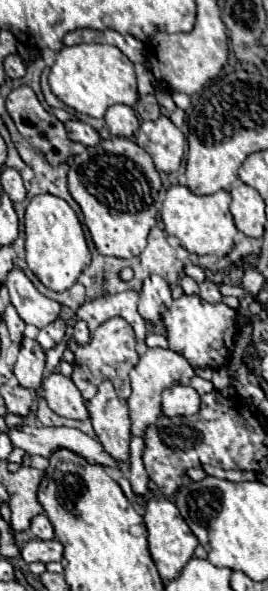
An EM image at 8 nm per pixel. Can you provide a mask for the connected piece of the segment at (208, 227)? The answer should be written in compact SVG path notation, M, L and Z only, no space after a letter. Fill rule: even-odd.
M169 184L161 206L165 232L177 236L181 244L197 256L205 256L205 254L225 256L231 252L233 236L237 234L233 216L229 212L229 204L231 204L231 194L225 190L219 190L209 196L197 196L183 184Z

